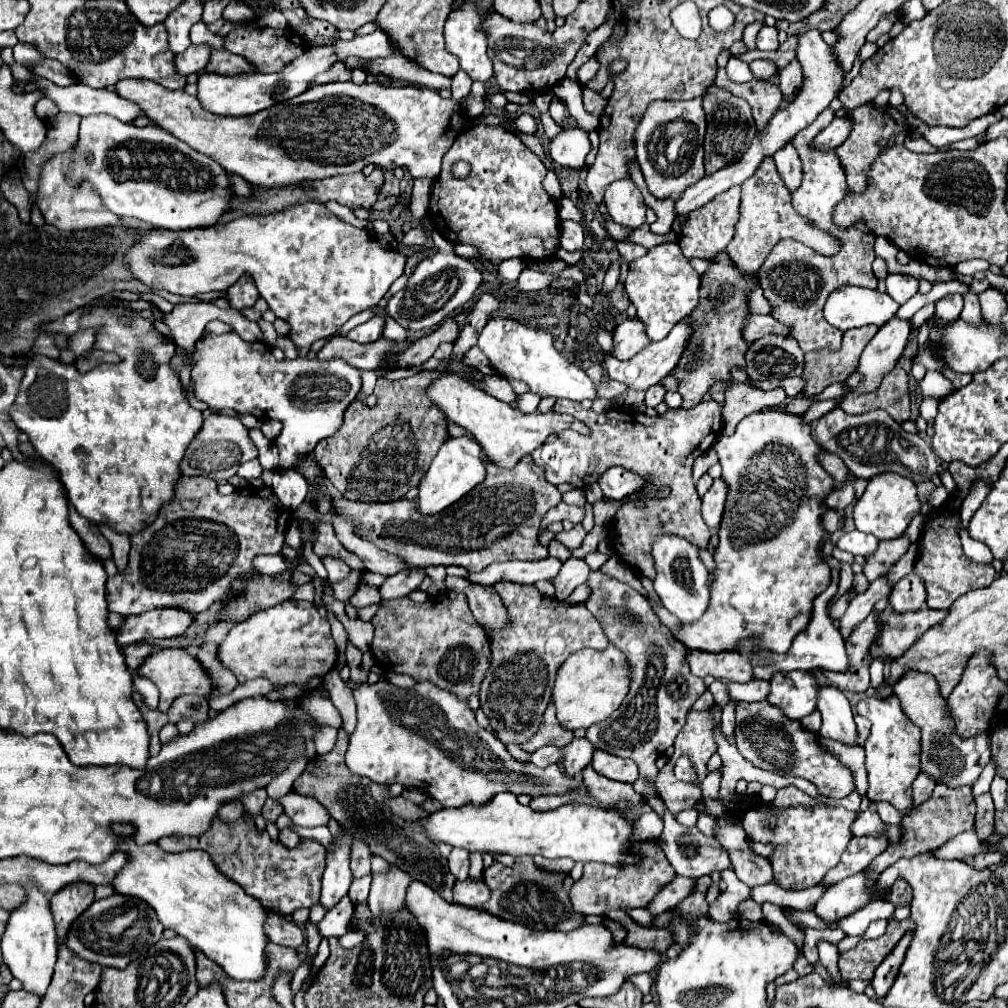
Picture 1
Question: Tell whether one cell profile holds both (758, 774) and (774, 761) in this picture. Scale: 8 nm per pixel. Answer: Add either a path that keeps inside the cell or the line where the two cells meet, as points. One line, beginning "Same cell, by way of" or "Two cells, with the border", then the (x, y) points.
Two cells, with the border (733, 743), (736, 745), (738, 752), (754, 766), (779, 774), (780, 776), (809, 780), (817, 786), (824, 797)

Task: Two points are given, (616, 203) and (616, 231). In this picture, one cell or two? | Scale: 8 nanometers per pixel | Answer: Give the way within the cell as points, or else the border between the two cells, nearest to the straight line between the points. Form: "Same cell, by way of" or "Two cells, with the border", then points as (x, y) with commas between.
Two cells, with the border (603, 202), (606, 204), (610, 218), (615, 223), (633, 229)

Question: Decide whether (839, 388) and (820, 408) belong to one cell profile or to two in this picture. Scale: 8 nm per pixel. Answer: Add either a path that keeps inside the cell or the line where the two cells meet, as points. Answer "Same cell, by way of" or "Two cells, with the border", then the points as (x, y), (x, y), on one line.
Two cells, with the border (816, 400), (824, 401), (828, 399), (833, 399), (838, 401)

